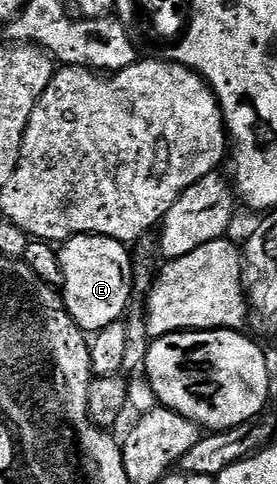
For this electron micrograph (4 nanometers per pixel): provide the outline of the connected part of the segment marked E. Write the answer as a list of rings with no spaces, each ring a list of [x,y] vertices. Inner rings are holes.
[[[72,236],[58,249],[63,267],[63,304],[84,333],[98,334],[111,323],[124,319],[127,305],[133,299],[133,259],[127,252],[128,245],[108,236]]]

